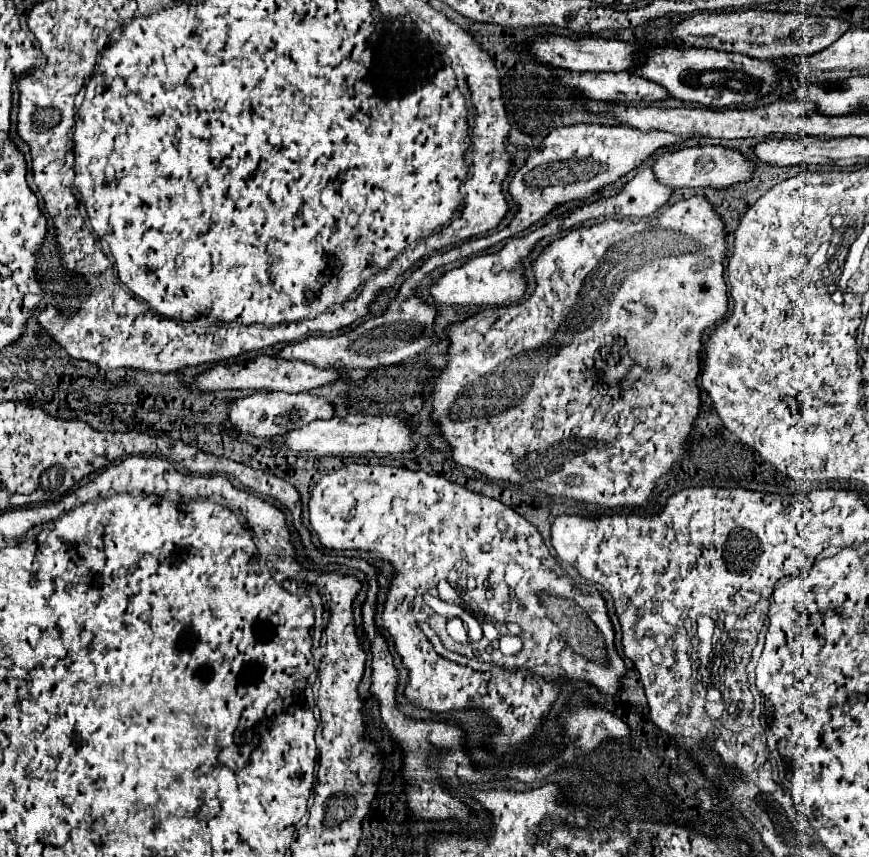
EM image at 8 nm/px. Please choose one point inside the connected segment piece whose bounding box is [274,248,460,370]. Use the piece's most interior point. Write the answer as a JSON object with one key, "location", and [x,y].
{"location":[404,328]}

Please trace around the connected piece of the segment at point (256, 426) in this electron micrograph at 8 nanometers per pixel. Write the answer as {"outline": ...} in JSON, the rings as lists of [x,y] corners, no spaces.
{"outline":[[[258,392],[246,398],[238,398],[228,406],[228,418],[230,424],[250,436],[258,438],[270,438],[276,434],[286,434],[298,426],[304,426],[312,420],[326,420],[334,414],[332,404],[328,400],[312,396],[308,392],[304,394],[286,394],[286,392]]]}

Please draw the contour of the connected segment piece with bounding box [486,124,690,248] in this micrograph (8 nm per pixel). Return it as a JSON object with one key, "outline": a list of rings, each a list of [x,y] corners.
{"outline":[[[576,124],[552,130],[544,138],[544,148],[536,148],[524,162],[524,166],[514,174],[508,192],[518,206],[508,228],[486,236],[486,248],[516,236],[518,232],[530,228],[534,222],[544,218],[556,204],[568,200],[578,200],[594,194],[606,184],[616,182],[626,172],[634,170],[644,162],[654,150],[670,146],[690,136],[674,136],[666,132],[642,134],[640,130],[628,126],[598,126],[598,124]]]}

